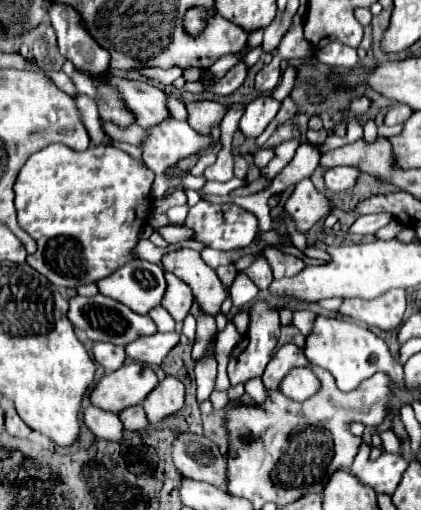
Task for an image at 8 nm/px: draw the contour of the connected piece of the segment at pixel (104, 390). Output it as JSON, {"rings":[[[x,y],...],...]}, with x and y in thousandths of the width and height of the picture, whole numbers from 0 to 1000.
{"rings":[[[295,712],[280,727],[252,731],[219,763],[214,790],[261,810],[333,790],[375,751],[371,731],[337,712]]]}

